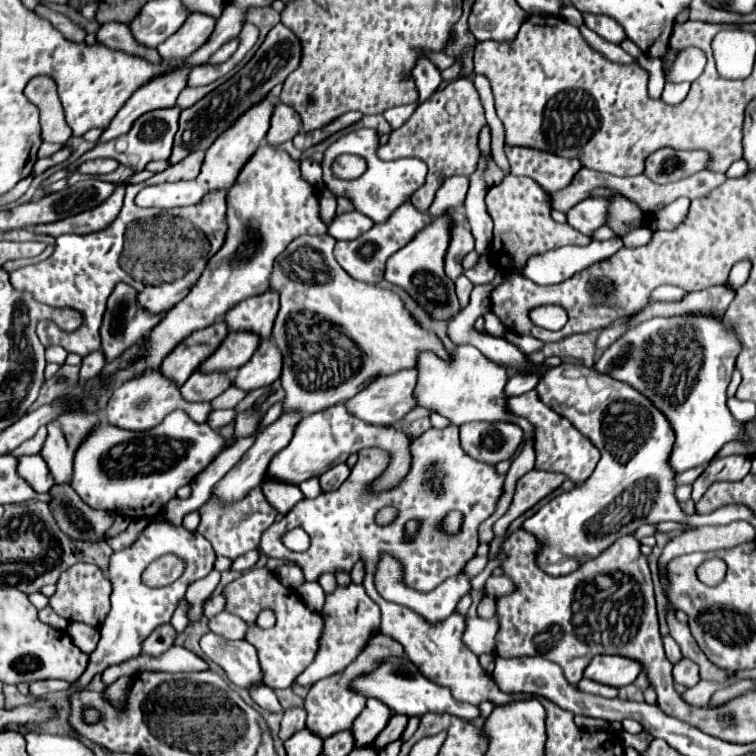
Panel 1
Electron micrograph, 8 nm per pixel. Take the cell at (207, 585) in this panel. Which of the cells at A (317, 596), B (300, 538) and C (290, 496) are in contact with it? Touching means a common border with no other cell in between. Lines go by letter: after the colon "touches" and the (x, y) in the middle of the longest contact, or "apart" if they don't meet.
A: apart
B: apart
C: apart

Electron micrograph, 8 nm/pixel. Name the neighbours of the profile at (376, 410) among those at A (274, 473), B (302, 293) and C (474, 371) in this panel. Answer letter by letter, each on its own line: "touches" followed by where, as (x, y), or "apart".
A: touches (364, 420)
B: touches (377, 377)
C: touches (414, 387)

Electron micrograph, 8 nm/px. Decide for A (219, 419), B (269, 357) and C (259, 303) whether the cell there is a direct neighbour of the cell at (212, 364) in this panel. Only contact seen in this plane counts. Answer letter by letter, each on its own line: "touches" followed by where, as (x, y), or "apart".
A: apart
B: touches (249, 359)
C: touches (247, 332)

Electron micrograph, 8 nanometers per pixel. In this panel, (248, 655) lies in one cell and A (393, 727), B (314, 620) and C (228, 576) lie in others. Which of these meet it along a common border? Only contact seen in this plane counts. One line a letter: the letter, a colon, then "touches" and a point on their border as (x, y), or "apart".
A: apart
B: touches (257, 656)
C: apart

